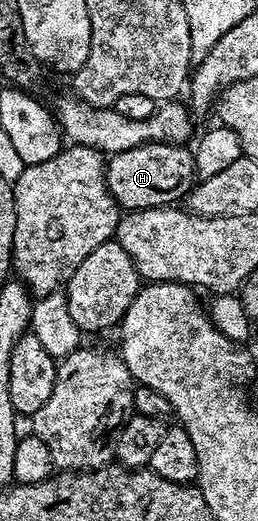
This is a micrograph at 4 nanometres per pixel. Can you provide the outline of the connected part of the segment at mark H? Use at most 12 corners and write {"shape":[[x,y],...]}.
{"shape":[[144,142],[107,160],[123,210],[175,204],[195,184],[195,154]]}

